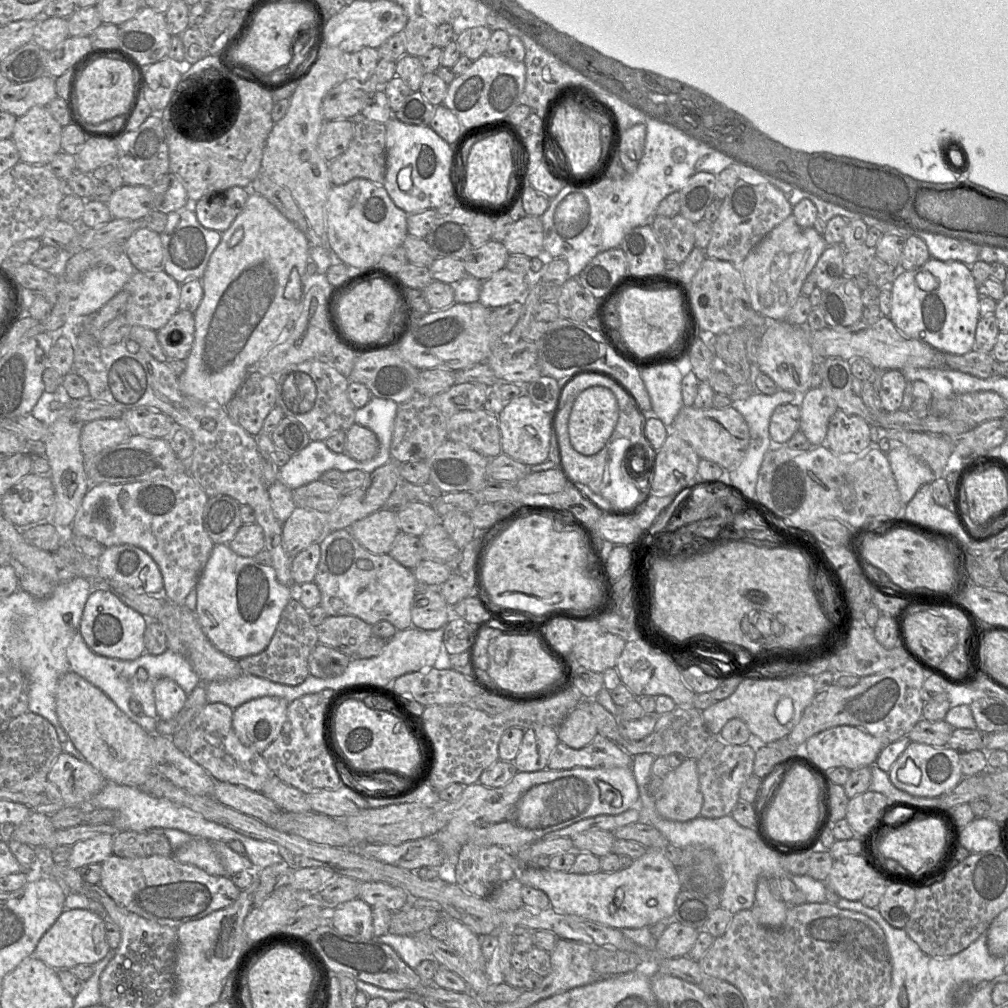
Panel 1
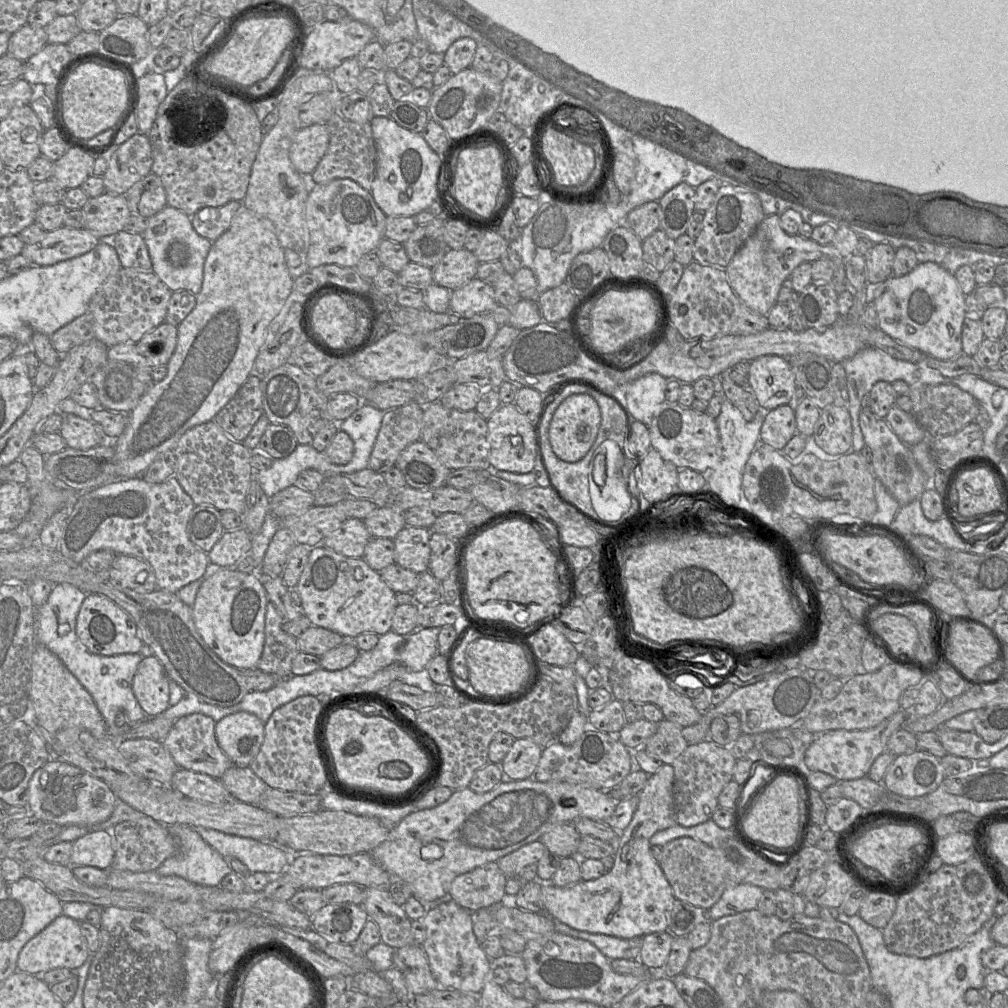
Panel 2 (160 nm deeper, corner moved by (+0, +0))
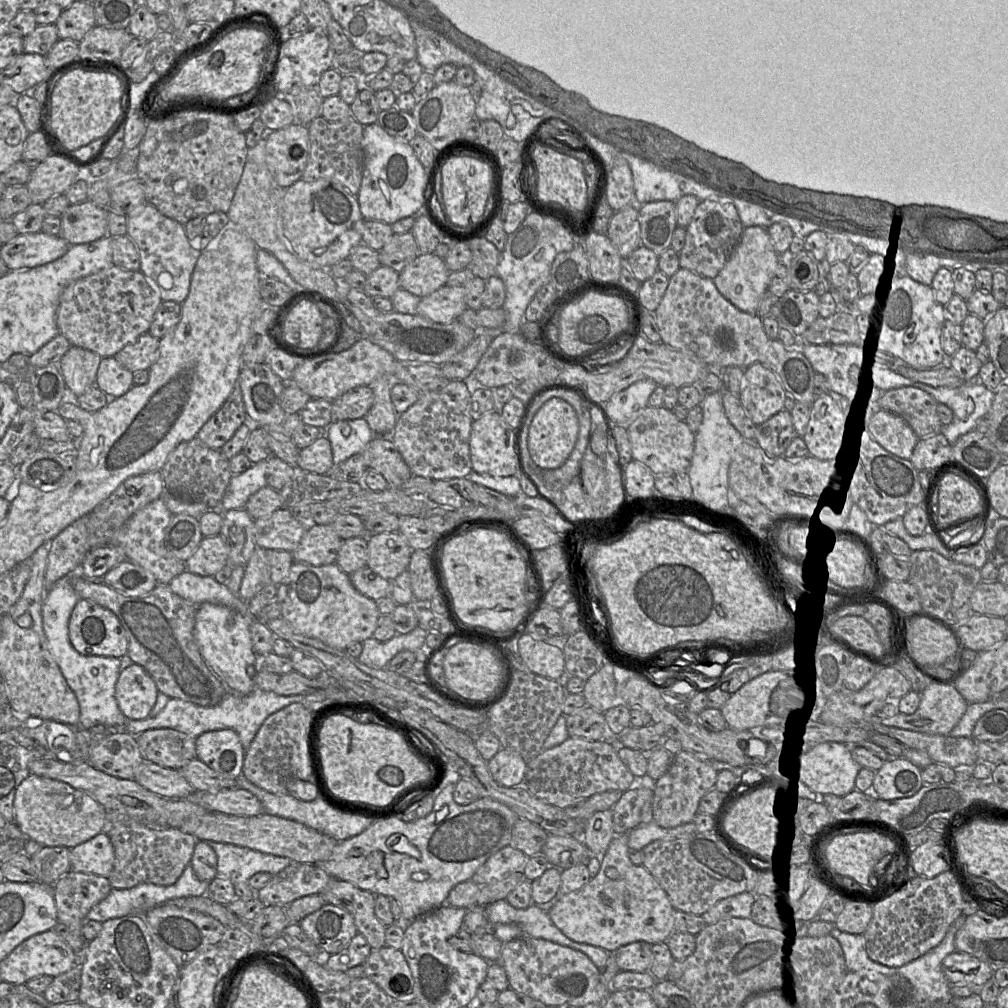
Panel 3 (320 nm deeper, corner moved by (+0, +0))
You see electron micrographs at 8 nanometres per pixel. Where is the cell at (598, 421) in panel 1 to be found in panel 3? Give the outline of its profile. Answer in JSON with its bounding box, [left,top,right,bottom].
[528,398,579,469]

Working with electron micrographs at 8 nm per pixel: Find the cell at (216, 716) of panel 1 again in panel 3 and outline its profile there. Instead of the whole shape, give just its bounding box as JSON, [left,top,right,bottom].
[136,728,197,770]

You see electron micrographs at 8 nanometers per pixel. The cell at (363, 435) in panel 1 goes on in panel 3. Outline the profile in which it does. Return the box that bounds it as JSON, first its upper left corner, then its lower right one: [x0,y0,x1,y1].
[296,436,333,475]

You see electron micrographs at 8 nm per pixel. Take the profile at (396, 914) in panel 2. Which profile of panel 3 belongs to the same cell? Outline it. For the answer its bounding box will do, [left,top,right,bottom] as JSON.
[320,878,385,950]

